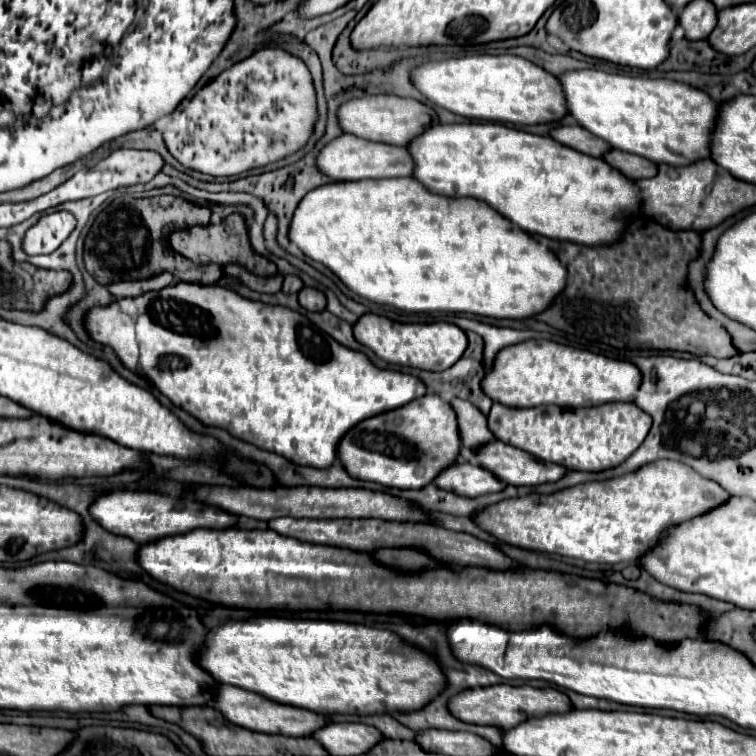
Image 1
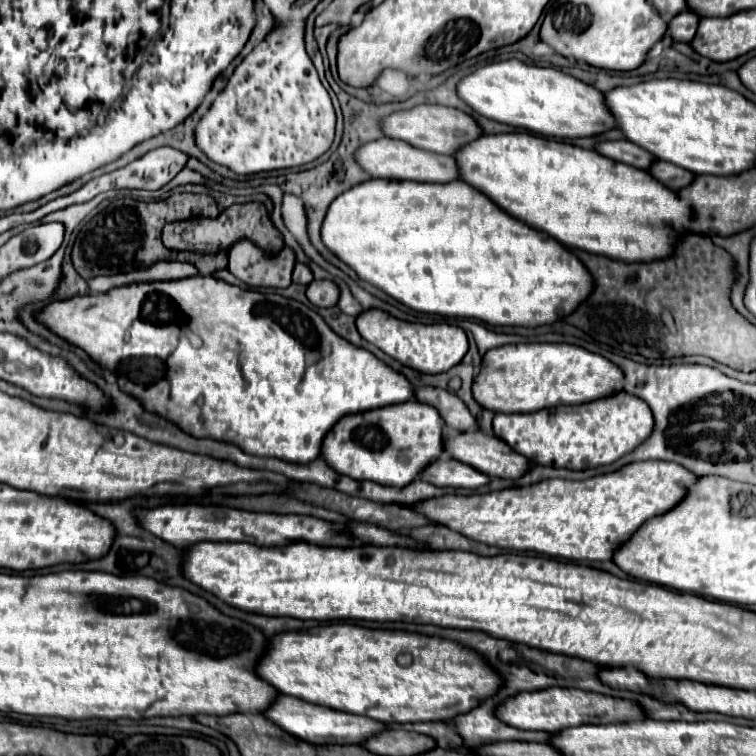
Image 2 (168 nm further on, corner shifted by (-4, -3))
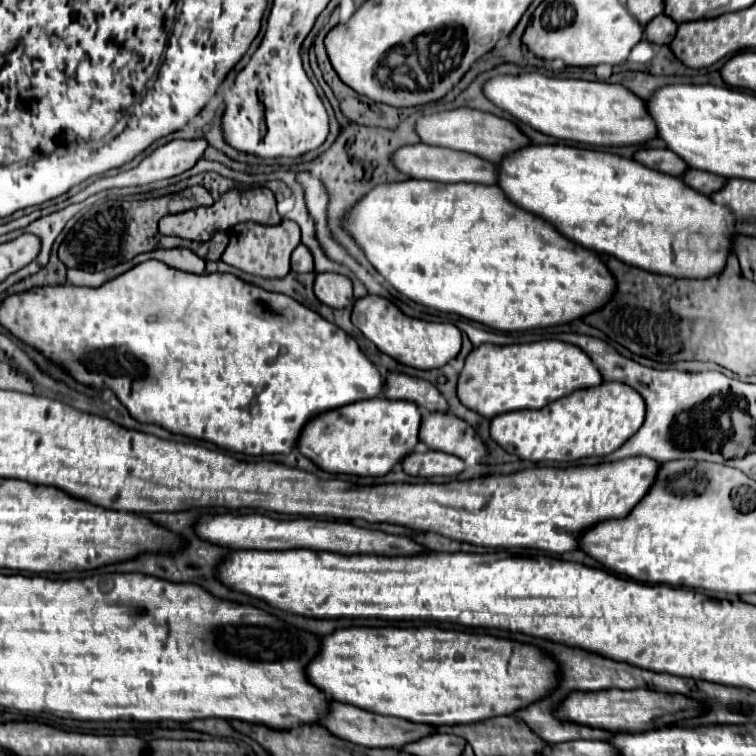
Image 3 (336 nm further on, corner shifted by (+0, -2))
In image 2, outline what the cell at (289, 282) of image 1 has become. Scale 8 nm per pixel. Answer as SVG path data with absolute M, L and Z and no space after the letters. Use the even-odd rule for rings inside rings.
M296 263L296 267L294 267L294 273L292 273L292 281L294 283L302 283L302 285L308 285L308 283L312 283L312 271L310 271L310 267L308 265L304 265L304 263Z

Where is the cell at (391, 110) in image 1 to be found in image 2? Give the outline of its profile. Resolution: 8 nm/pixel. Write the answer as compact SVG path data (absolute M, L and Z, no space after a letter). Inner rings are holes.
M418 105L410 111L398 111L386 119L382 119L382 129L392 139L402 139L418 149L446 153L446 155L454 155L464 145L468 145L484 135L480 125L468 113L452 109L452 107L444 107L444 105Z

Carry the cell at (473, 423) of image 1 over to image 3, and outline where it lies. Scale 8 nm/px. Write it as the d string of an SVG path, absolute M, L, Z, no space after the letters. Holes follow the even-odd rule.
M388 372L386 382L388 382L388 390L384 392L384 396L388 394L390 400L408 400L408 402L414 402L414 404L426 408L428 412L446 412L448 410L448 402L442 396L442 392L426 380Z

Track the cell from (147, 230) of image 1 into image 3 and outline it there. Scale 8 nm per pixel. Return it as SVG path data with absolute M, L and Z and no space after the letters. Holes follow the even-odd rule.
M192 186L176 194L168 194L162 198L150 198L150 200L102 200L96 202L84 216L74 224L68 238L62 242L58 250L58 258L66 264L66 268L78 268L78 270L104 270L116 264L122 264L124 258L132 260L134 256L142 252L150 252L156 248L190 248L196 256L202 260L220 260L222 252L226 250L228 238L224 232L218 232L210 242L188 242L180 238L164 238L158 236L158 220L172 212L186 212L198 206L210 206L214 200L210 192L202 186Z

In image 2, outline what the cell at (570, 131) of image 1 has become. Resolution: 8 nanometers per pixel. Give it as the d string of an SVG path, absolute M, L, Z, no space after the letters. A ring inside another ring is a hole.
M604 141L598 145L598 153L606 155L614 161L640 167L640 169L648 169L656 161L656 157L652 153L646 153L646 149L642 149L634 143L628 143L628 141Z

